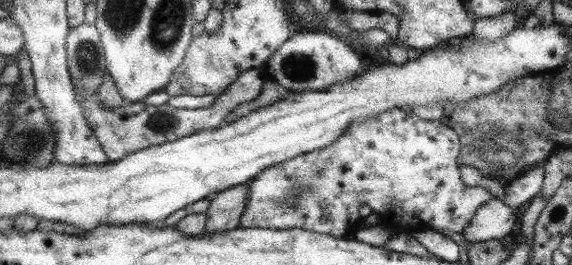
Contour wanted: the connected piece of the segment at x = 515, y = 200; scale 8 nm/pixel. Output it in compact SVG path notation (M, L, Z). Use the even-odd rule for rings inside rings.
M534 166L519 174L506 186L502 202L512 208L529 204L541 191L543 178L543 166Z

